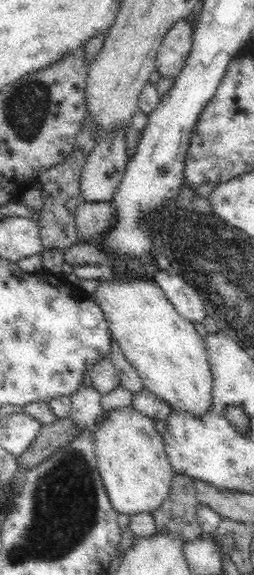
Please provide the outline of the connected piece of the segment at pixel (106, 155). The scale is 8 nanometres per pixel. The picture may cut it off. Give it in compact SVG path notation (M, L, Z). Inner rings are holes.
M119 128L105 134L87 155L80 174L80 189L86 204L113 199L129 160L124 132L125 128Z

